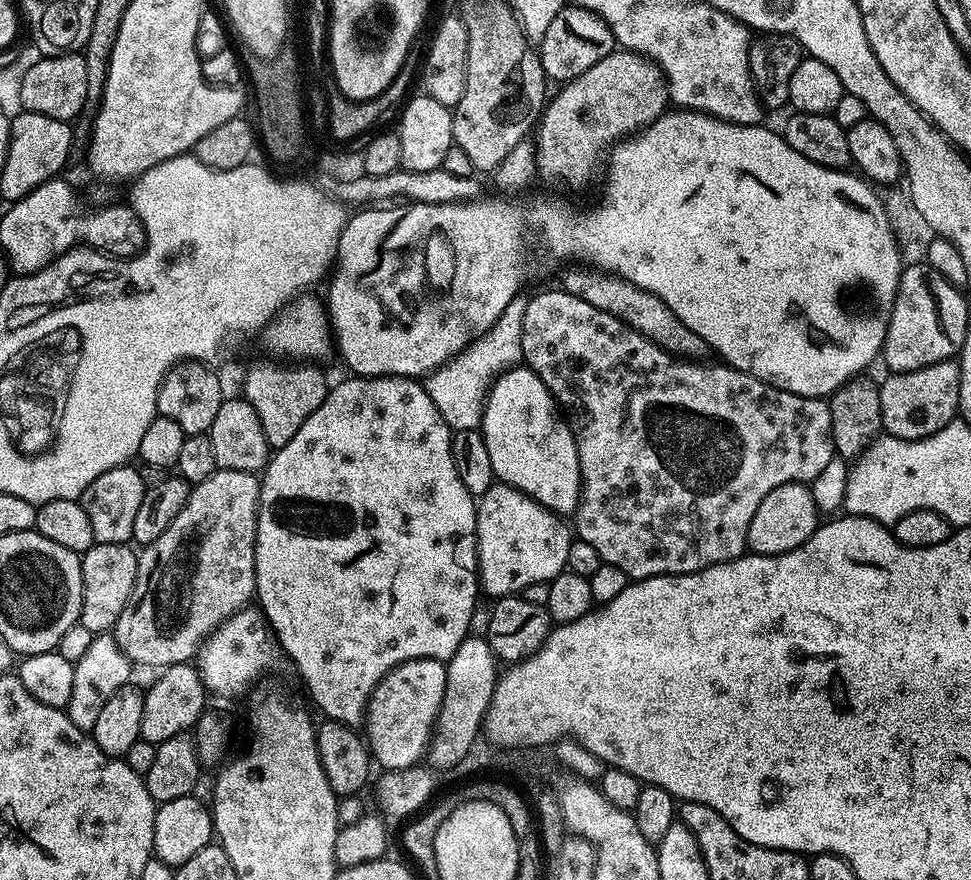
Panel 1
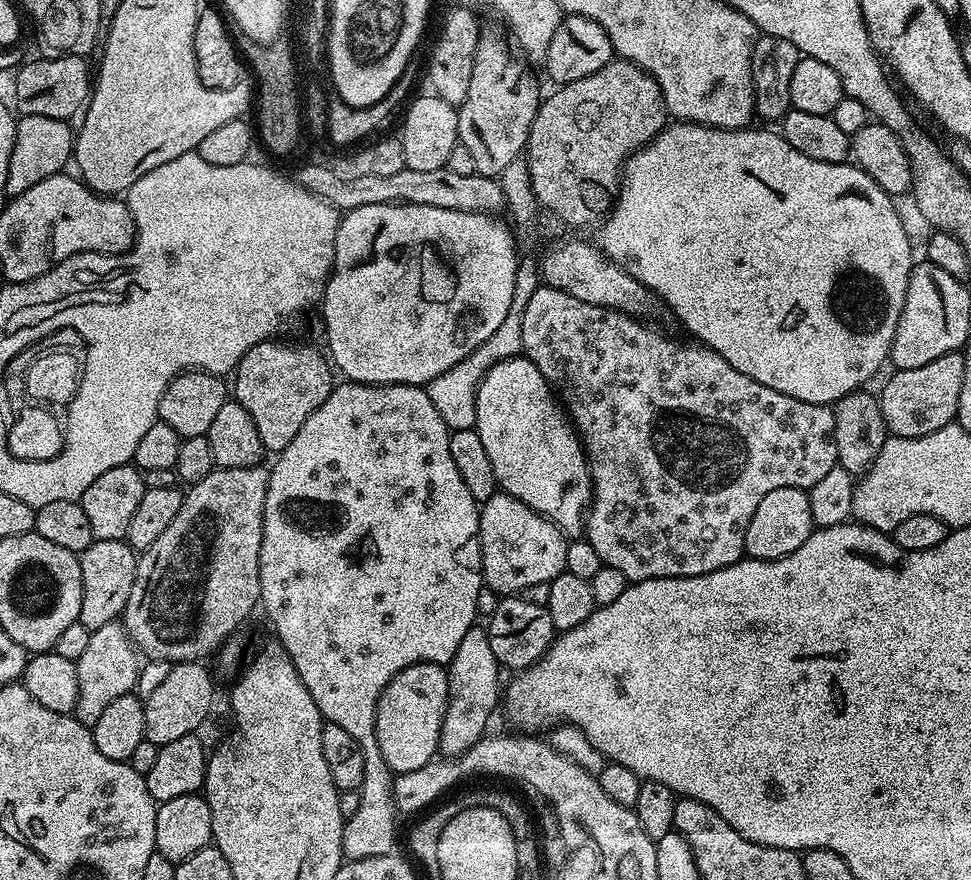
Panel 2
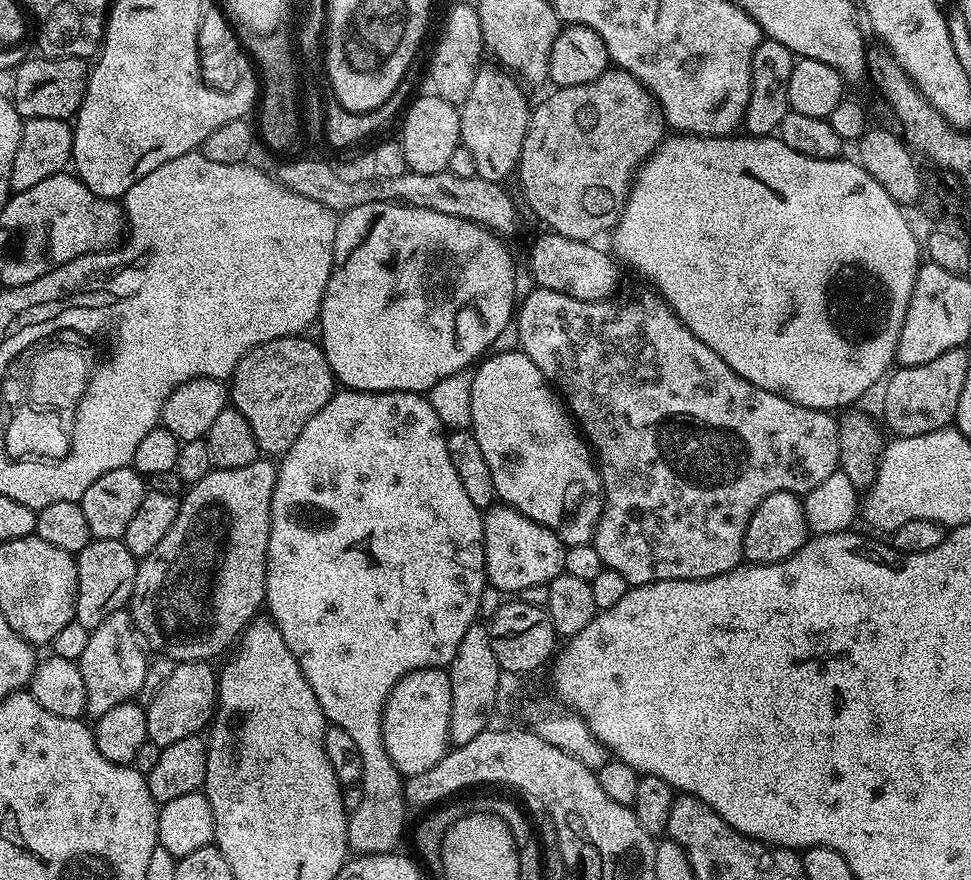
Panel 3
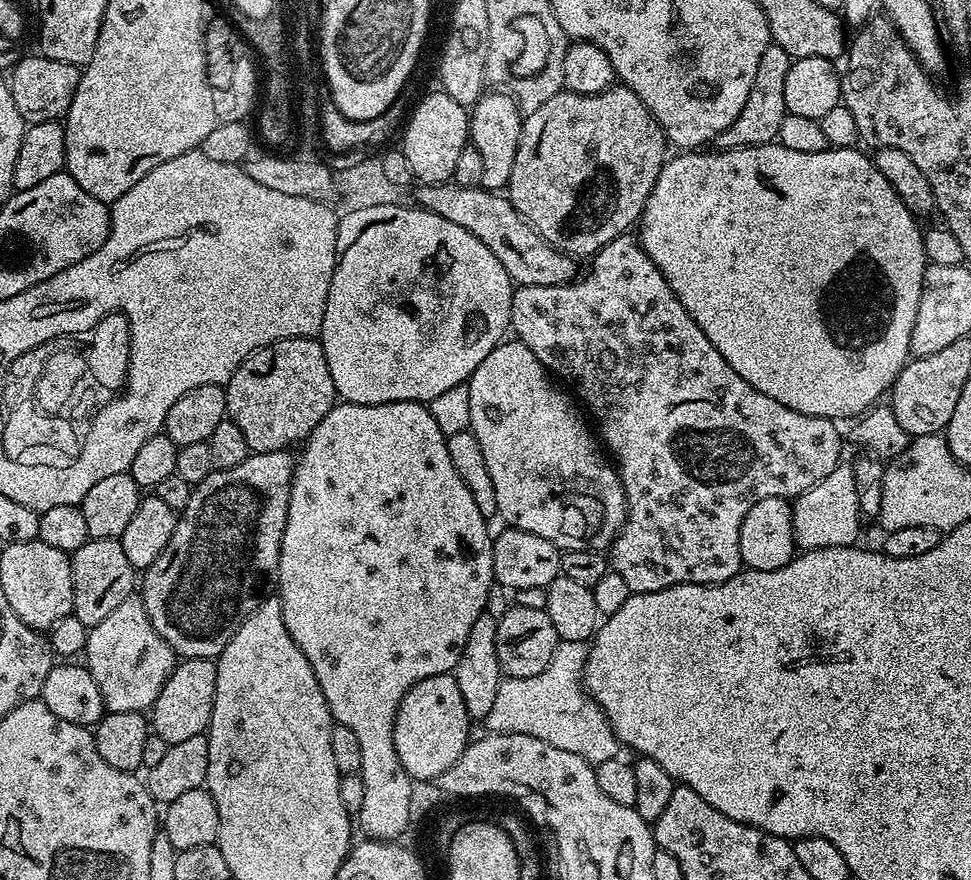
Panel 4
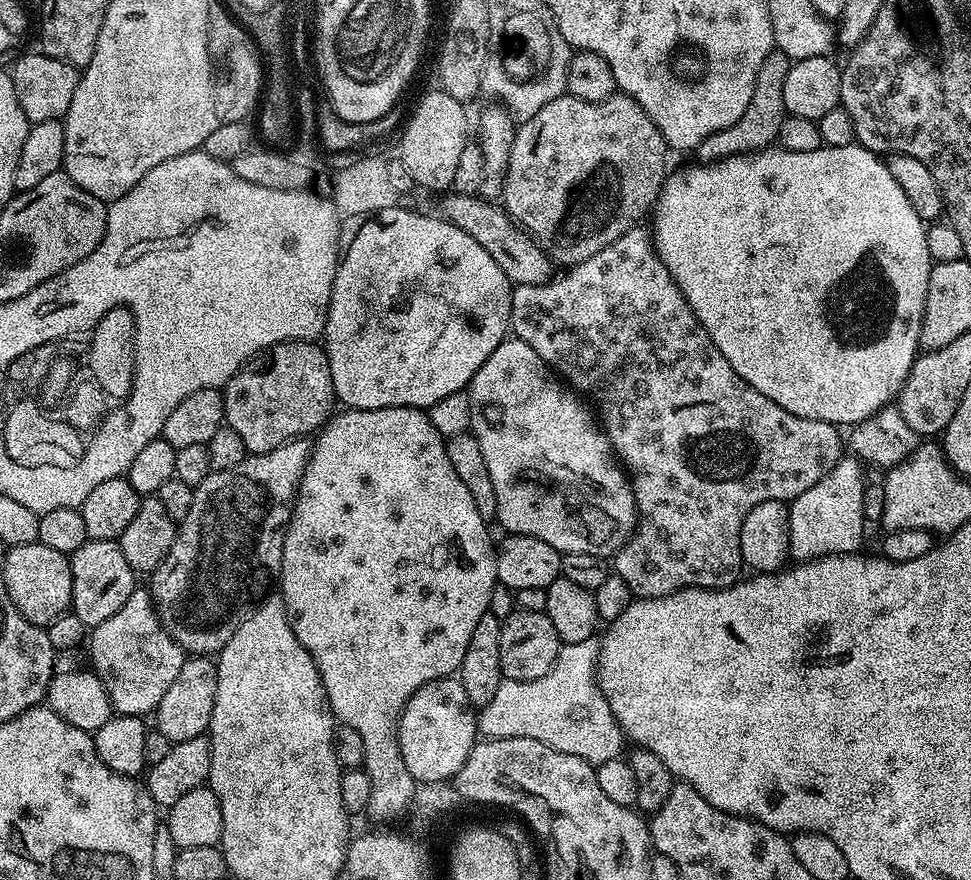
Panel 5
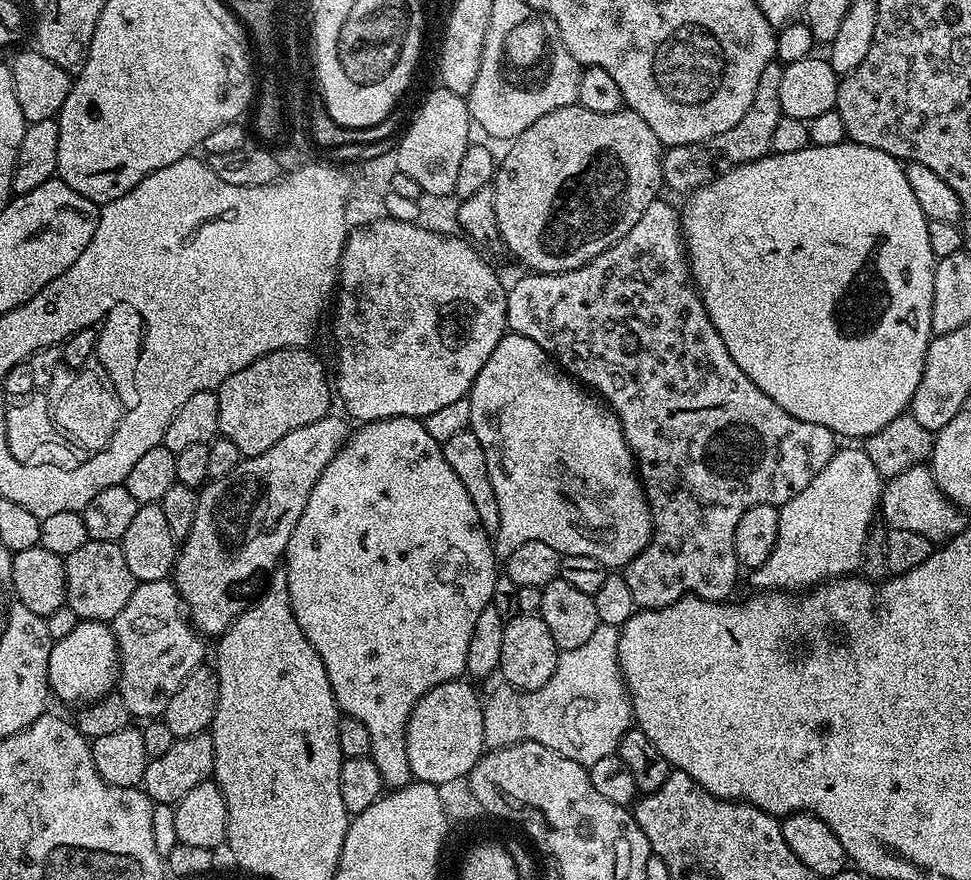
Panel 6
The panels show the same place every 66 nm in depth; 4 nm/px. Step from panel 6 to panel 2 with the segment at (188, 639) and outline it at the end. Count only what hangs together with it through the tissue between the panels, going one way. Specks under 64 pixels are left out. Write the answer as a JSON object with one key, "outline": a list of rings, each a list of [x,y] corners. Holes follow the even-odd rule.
{"outline":[[[113,622],[107,624],[98,630],[94,630],[91,634],[92,637],[86,645],[86,651],[82,653],[82,658],[76,661],[76,669],[78,670],[78,702],[74,713],[77,720],[81,720],[83,724],[89,726],[94,722],[98,722],[98,717],[105,712],[106,706],[110,706],[110,702],[114,702],[114,698],[122,698],[129,695],[135,689],[132,687],[135,686],[136,679],[140,676],[140,664],[136,661],[138,652],[132,641],[129,640],[128,631],[125,630],[123,623]]]}

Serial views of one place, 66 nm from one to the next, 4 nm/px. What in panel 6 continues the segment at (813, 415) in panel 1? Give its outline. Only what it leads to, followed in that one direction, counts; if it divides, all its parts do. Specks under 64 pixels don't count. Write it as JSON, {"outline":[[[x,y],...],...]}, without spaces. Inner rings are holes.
{"outline":[[[657,198],[654,202],[650,202],[650,206],[646,206],[646,210],[642,210],[642,218],[638,218],[638,222],[634,222],[634,226],[630,226],[630,230],[626,230],[626,234],[622,238],[618,238],[618,242],[614,242],[614,246],[610,246],[602,254],[598,254],[589,264],[584,264],[581,268],[575,268],[569,272],[524,275],[528,276],[514,281],[507,289],[506,318],[508,319],[508,328],[515,335],[530,338],[530,342],[538,342],[538,346],[542,346],[542,350],[546,355],[555,361],[563,371],[579,381],[581,385],[587,386],[593,393],[599,394],[602,397],[604,403],[611,408],[622,426],[624,437],[630,446],[636,462],[640,483],[644,485],[644,494],[648,498],[648,508],[652,512],[652,537],[647,546],[630,561],[622,572],[626,578],[626,586],[630,586],[630,595],[633,596],[637,609],[665,608],[674,602],[678,602],[683,596],[691,595],[700,596],[703,600],[727,601],[731,597],[728,595],[736,588],[736,575],[742,572],[742,566],[734,554],[734,530],[738,530],[738,518],[742,518],[742,514],[746,514],[746,510],[750,510],[750,506],[758,506],[759,504],[775,504],[779,506],[786,503],[790,498],[794,498],[794,494],[798,494],[798,490],[802,490],[805,486],[810,486],[810,481],[814,479],[814,474],[818,474],[818,470],[822,470],[822,466],[826,466],[826,462],[830,462],[830,458],[836,452],[838,447],[836,433],[826,430],[826,426],[817,426],[814,422],[802,422],[802,418],[794,418],[790,414],[786,414],[786,410],[782,410],[782,406],[778,406],[778,402],[774,402],[774,398],[770,398],[765,392],[758,390],[758,386],[754,386],[754,382],[750,382],[750,378],[746,378],[746,374],[742,374],[742,370],[738,370],[738,362],[734,362],[734,358],[730,358],[730,350],[726,350],[726,342],[722,342],[718,330],[714,330],[714,322],[710,322],[710,314],[706,314],[706,306],[702,302],[700,293],[696,291],[696,281],[693,280],[688,266],[688,254],[684,246],[684,234],[680,227],[680,212],[677,209],[672,209],[664,201],[664,198]]]}

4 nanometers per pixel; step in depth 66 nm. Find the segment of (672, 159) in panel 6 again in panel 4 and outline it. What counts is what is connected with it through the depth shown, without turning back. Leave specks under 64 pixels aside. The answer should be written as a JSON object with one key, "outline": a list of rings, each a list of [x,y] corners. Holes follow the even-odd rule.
{"outline":[[[769,43],[767,50],[758,62],[758,74],[754,74],[754,86],[750,90],[750,98],[746,98],[746,106],[742,106],[742,114],[729,128],[718,134],[714,144],[721,148],[749,148],[759,144],[771,144],[780,135],[780,123],[786,115],[788,107],[784,97],[786,74],[790,70],[793,57],[788,55],[782,46]]]}

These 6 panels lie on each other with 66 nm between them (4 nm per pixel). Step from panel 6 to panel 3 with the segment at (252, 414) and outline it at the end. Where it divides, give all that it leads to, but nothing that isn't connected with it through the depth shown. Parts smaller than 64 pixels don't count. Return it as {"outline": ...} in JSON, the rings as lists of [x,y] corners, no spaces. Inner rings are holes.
{"outline":[[[307,335],[283,336],[247,352],[230,377],[230,404],[250,424],[261,453],[279,458],[294,446],[302,426],[330,402],[338,381],[324,357],[324,350]]]}

